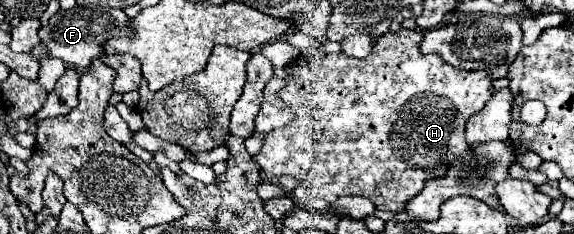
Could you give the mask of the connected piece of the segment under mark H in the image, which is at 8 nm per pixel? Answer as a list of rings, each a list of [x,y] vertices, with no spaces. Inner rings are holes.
[[[401,28],[395,34],[385,34],[373,46],[373,52],[367,58],[363,58],[363,60],[347,58],[343,54],[325,54],[323,56],[323,64],[319,64],[319,66],[315,66],[315,68],[311,68],[307,72],[301,72],[301,74],[295,74],[295,66],[289,64],[287,66],[287,84],[279,90],[279,96],[293,110],[295,120],[291,124],[283,126],[283,128],[277,128],[277,130],[269,132],[265,136],[263,148],[255,156],[255,160],[259,162],[263,172],[267,172],[269,176],[289,174],[289,176],[297,178],[297,182],[303,182],[313,196],[325,198],[331,204],[335,204],[337,198],[341,198],[341,196],[365,196],[380,210],[390,212],[403,211],[407,200],[411,200],[422,191],[425,180],[443,176],[447,172],[447,162],[445,160],[453,160],[455,156],[459,156],[459,154],[469,150],[469,146],[465,142],[465,122],[469,120],[469,116],[477,114],[487,104],[487,100],[493,96],[493,80],[491,80],[491,74],[487,70],[461,70],[461,68],[449,66],[441,56],[425,56],[425,54],[421,54],[419,44],[423,40],[423,34],[425,32],[421,32],[421,30],[405,30],[405,28]]]

